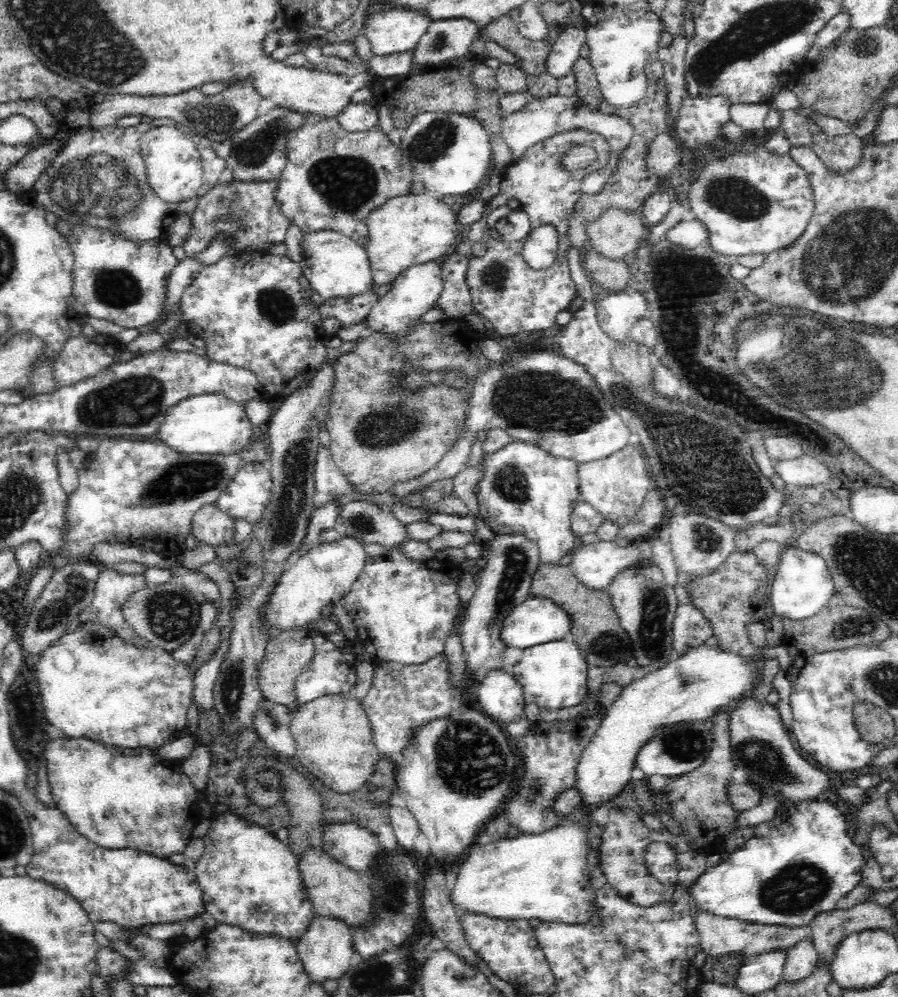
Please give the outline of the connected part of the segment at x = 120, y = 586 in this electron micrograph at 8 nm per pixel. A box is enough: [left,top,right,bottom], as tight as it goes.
[78,567,148,646]

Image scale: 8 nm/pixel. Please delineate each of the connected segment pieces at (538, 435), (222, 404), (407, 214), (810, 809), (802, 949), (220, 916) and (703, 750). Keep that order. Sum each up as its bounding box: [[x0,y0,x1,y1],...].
[[390,352,631,496],[158,394,254,456],[365,184,464,286],[689,799,868,927],[782,937,818,981],[195,814,314,939],[634,719,712,778]]

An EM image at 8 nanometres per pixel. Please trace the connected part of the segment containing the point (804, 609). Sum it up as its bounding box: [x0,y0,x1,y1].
[772,548,835,620]

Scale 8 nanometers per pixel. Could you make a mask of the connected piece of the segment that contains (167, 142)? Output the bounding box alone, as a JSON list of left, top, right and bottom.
[141,125,203,203]

